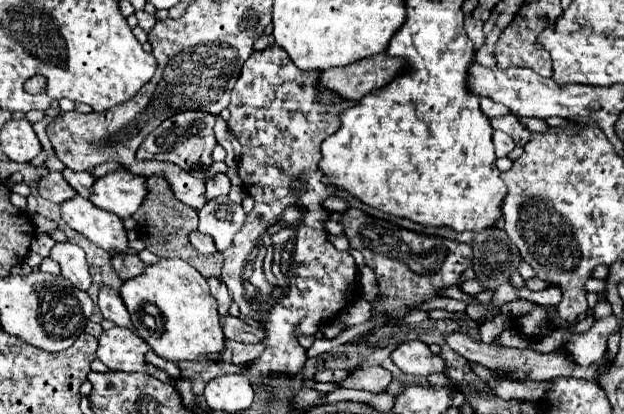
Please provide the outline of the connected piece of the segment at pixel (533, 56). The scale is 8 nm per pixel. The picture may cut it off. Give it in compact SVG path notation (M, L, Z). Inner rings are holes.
M515 17L511 25L501 33L495 45L495 61L499 69L505 67L529 67L543 77L551 77L551 57L545 49L539 49L537 35L543 31L545 21L539 21L535 29L527 25L525 17Z

